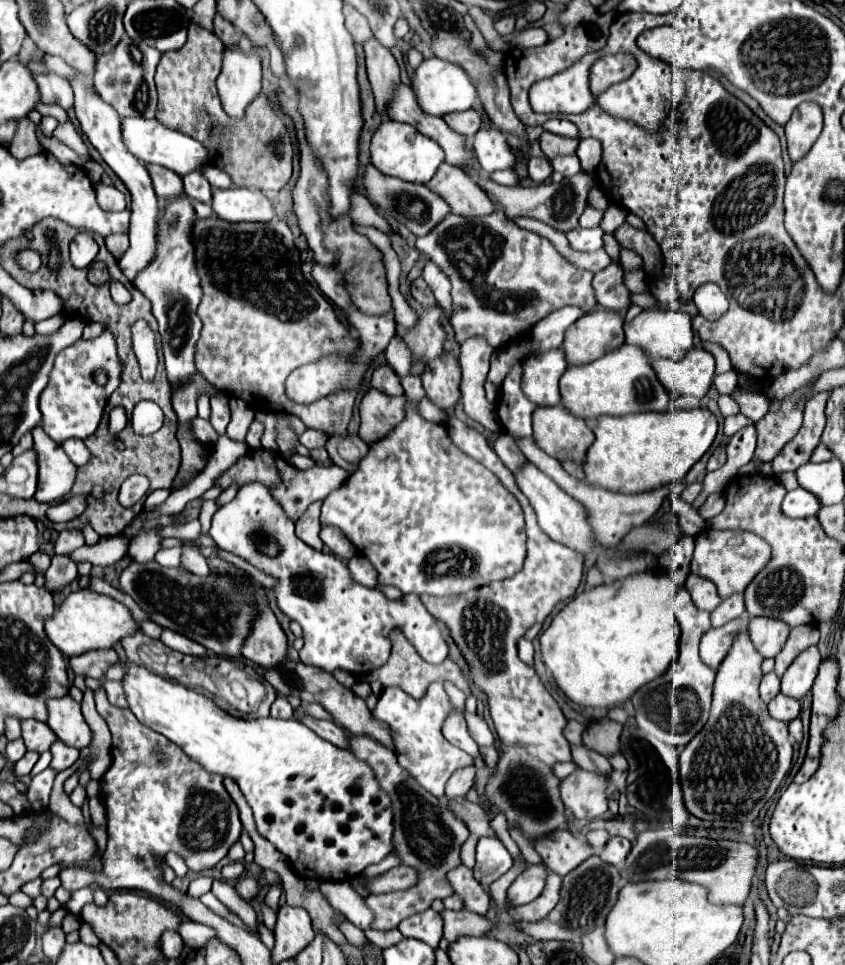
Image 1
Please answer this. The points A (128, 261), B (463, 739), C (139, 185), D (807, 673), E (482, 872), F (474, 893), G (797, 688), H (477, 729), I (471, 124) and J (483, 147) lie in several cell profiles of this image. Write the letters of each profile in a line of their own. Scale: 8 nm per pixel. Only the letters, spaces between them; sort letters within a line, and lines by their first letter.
A C
B
D G
E
F
H
I
J

